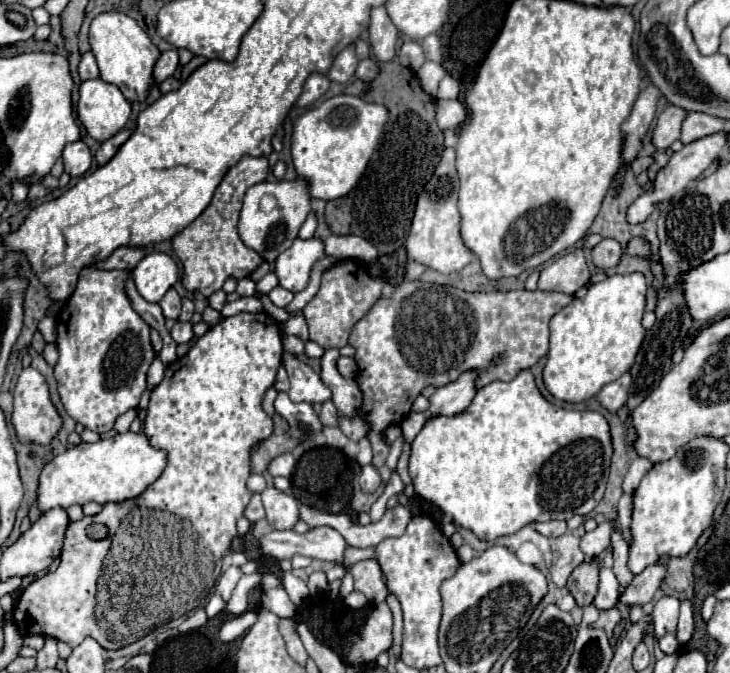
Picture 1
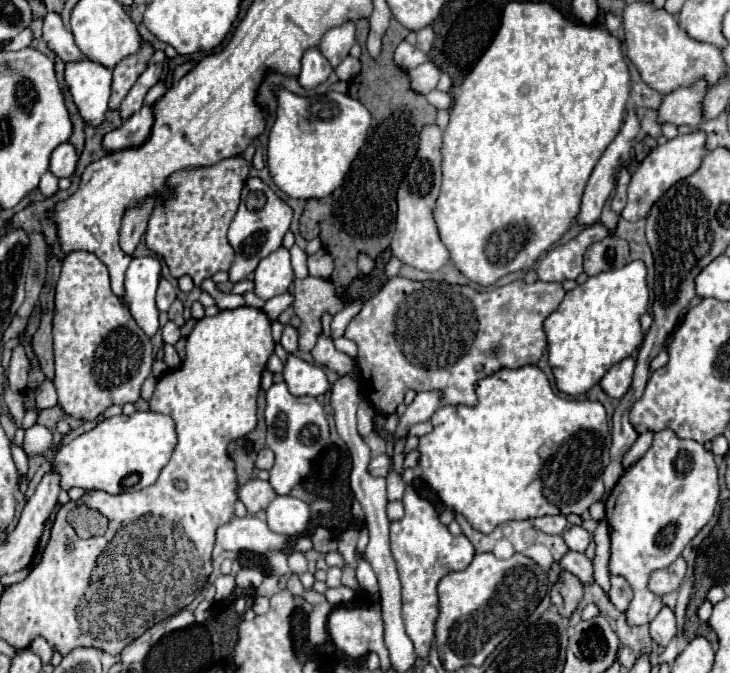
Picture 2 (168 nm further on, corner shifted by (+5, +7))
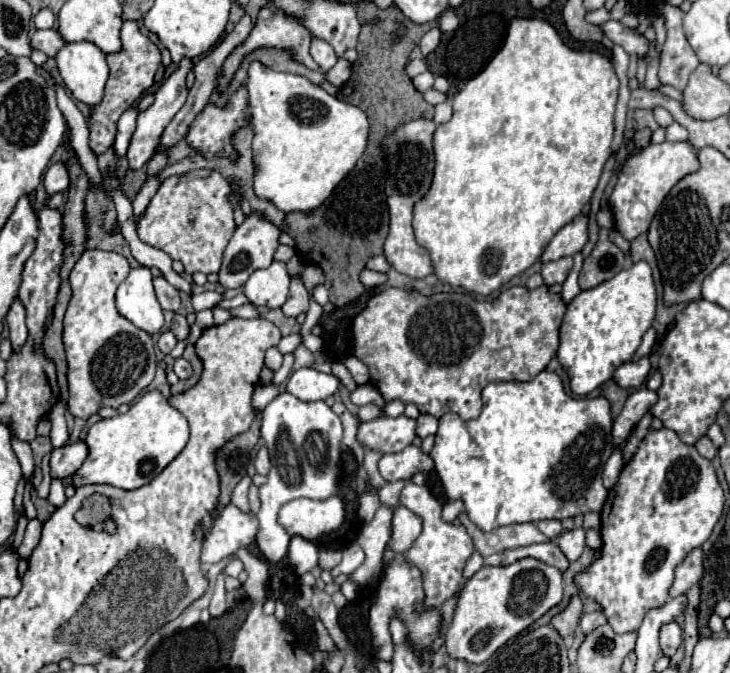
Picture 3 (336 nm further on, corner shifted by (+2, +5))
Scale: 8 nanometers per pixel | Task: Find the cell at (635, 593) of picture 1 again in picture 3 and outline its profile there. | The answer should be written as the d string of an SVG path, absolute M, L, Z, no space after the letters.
M696 548L676 568L676 578L674 578L674 584L670 586L670 598L686 594L686 590L702 578L702 570L704 570L702 568L702 550Z

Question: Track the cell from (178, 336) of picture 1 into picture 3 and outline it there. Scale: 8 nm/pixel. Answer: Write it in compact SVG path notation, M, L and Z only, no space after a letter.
M162 332L162 336L160 336L160 340L158 340L158 348L164 352L164 354L168 354L174 346L176 346L176 336L172 334L172 332Z

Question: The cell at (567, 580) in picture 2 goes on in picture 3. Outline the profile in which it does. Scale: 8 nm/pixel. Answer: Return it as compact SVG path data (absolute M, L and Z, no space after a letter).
M574 594L574 596L570 598L568 606L566 606L560 614L556 614L550 624L552 624L562 636L570 636L570 634L574 634L574 630L578 628L580 616L582 616L582 600L580 600L578 594Z

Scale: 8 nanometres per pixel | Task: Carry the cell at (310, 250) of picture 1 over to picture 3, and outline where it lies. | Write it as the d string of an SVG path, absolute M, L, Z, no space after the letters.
M274 260L268 268L256 270L244 284L244 294L256 306L280 308L288 298L290 276L284 262Z

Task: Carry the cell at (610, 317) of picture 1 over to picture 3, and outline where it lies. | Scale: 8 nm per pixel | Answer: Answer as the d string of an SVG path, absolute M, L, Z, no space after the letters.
M636 262L614 278L582 290L570 304L560 326L558 360L570 378L570 390L586 396L612 378L614 370L630 362L636 354L644 332L652 326L656 314L656 288L650 266Z

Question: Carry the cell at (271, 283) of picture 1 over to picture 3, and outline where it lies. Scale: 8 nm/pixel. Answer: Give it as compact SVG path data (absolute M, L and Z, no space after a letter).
M200 292L200 294L194 294L192 296L192 304L194 304L194 310L196 312L202 312L202 310L212 308L218 302L222 302L222 298L224 296L220 292Z

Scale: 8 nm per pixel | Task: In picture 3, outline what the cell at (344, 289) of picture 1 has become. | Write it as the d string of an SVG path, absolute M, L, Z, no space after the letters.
M292 278L292 284L290 284L290 296L288 300L284 302L282 310L286 316L298 316L302 312L308 312L308 306L310 306L310 294L304 286L304 282L300 282L298 278Z

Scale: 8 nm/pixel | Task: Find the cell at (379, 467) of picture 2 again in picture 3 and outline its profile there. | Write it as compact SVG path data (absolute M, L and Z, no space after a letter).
M408 446L402 452L384 454L378 462L378 470L386 482L396 480L410 480L414 472L428 472L432 470L432 460L428 454L422 454L420 448Z

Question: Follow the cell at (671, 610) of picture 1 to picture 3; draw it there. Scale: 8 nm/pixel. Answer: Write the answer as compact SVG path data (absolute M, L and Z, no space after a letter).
M668 622L660 628L660 648L666 656L674 656L682 642L682 630L676 622Z

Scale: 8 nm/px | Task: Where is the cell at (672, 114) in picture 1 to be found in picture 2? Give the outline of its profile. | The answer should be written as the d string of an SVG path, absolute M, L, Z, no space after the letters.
M699 78L695 84L677 88L663 96L663 104L659 108L659 122L671 122L675 126L699 126L703 122L701 116L701 100L705 98L709 84L705 78Z

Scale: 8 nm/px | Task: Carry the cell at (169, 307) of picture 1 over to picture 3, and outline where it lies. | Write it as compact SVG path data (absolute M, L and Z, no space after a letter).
M158 276L158 278L154 278L154 290L156 290L156 298L158 298L162 310L178 312L180 296L178 296L178 290L172 284L168 284L162 276Z

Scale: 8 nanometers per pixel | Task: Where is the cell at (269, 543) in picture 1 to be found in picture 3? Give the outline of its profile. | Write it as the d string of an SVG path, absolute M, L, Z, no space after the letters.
M234 504L224 506L204 542L202 564L214 564L234 556L238 548L256 542L258 530L260 526L254 514L244 514Z

